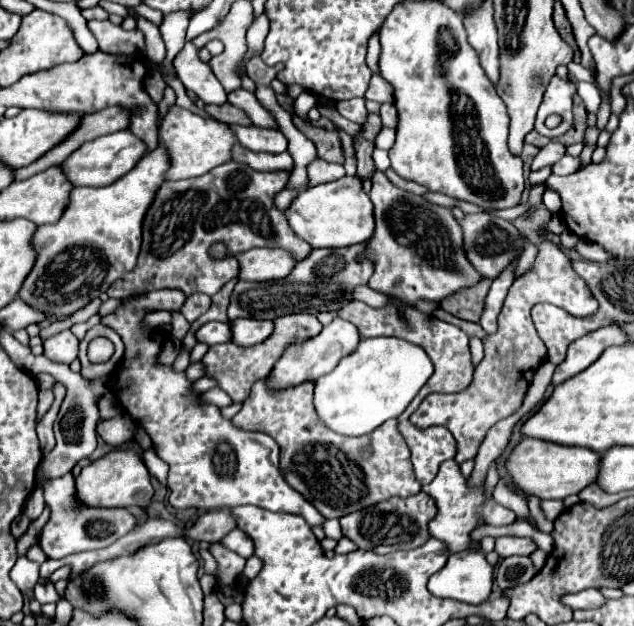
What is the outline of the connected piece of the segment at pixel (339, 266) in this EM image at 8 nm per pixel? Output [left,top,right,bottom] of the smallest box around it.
[227,244,373,320]

